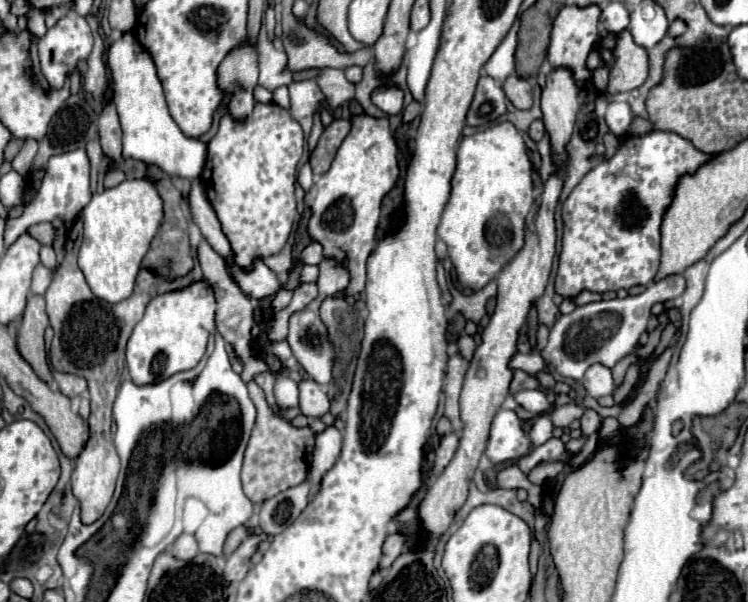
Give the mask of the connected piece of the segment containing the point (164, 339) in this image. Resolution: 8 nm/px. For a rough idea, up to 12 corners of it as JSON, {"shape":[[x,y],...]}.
{"shape":[[205,281],[157,295],[135,325],[129,379],[193,369],[215,329]]}

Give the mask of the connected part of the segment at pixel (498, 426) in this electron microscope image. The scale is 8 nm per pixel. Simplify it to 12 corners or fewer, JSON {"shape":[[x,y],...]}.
{"shape":[[513,409],[491,421],[485,455],[493,465],[527,455],[531,439]]}

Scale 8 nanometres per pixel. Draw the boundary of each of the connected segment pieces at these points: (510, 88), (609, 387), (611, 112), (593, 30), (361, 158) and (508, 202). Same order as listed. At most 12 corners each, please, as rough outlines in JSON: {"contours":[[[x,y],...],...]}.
{"contours":[[[511,75],[503,91],[517,109],[533,105],[529,81]],[[593,365],[581,383],[595,399],[613,393],[611,369]],[[609,101],[605,123],[613,135],[627,133],[633,113],[627,103]],[[565,5],[547,59],[591,87],[585,59],[599,37],[597,5]],[[357,115],[305,193],[309,237],[365,289],[381,199],[389,119]],[[505,121],[463,137],[437,235],[479,291],[521,251],[531,161]]]}

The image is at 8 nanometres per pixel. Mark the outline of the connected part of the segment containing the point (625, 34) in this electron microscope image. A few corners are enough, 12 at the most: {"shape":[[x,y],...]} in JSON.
{"shape":[[625,29],[617,35],[609,97],[637,89],[649,71],[647,51]]}

